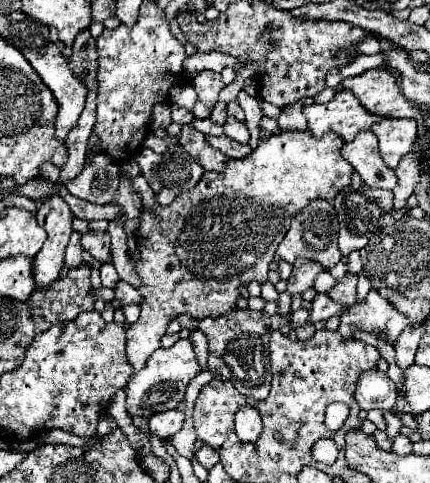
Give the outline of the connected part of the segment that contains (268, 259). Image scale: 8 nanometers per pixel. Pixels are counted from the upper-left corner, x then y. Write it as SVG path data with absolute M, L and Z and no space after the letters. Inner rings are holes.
M308 129L280 131L268 139L262 139L248 157L228 161L224 173L204 171L200 183L188 191L188 195L178 195L168 207L160 207L156 199L152 199L152 189L142 175L134 177L132 187L142 195L146 211L140 215L142 225L138 233L138 251L142 259L132 261L142 277L142 287L138 291L144 295L140 319L128 325L126 331L126 355L132 365L132 373L144 369L148 357L161 347L168 319L176 319L182 313L188 313L192 319L220 317L224 311L236 307L236 299L240 297L238 287L242 283L264 283L268 279L268 269L274 261L276 247L280 239L284 239L292 217L296 217L314 199L334 201L334 197L346 185L350 185L354 167L342 157L342 147L344 139L338 133L314 137Z

